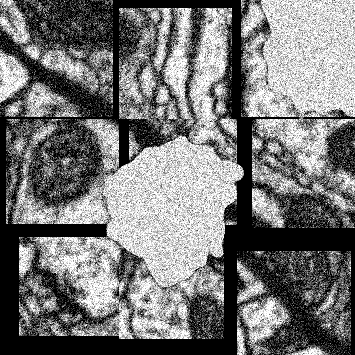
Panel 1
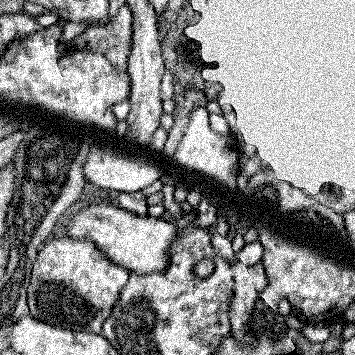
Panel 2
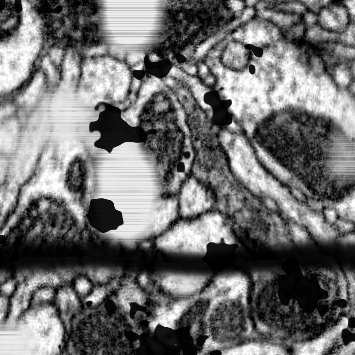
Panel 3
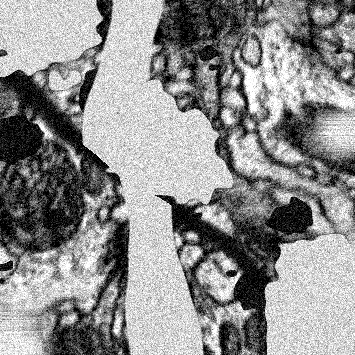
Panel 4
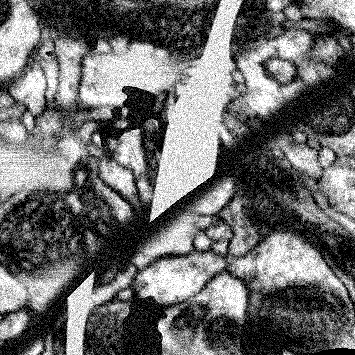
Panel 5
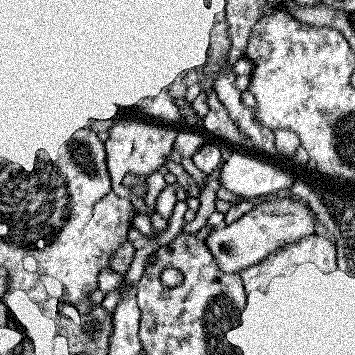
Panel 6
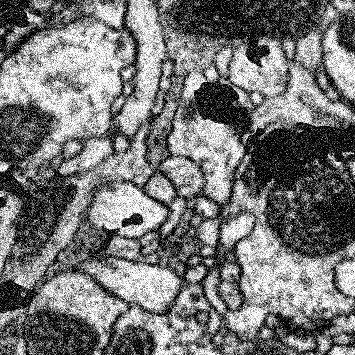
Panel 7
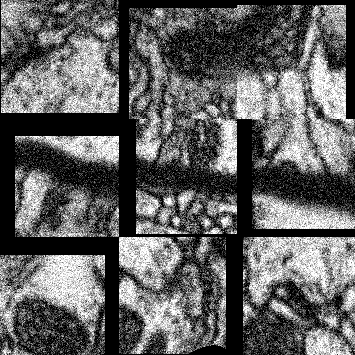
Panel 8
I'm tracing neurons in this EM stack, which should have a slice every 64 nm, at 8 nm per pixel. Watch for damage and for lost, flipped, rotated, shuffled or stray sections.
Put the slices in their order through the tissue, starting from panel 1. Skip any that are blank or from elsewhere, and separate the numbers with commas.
1, 6, 2, 7, 8, 4, 3, 5

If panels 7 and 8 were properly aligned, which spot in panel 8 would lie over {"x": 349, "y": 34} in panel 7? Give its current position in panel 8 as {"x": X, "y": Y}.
{"x": 337, "y": 59}

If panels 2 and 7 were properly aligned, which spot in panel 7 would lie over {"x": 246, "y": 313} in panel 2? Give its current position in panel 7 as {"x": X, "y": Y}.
{"x": 243, "y": 354}

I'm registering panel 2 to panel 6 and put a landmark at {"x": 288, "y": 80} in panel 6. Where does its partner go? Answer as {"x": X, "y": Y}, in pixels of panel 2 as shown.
{"x": 55, "y": 95}

